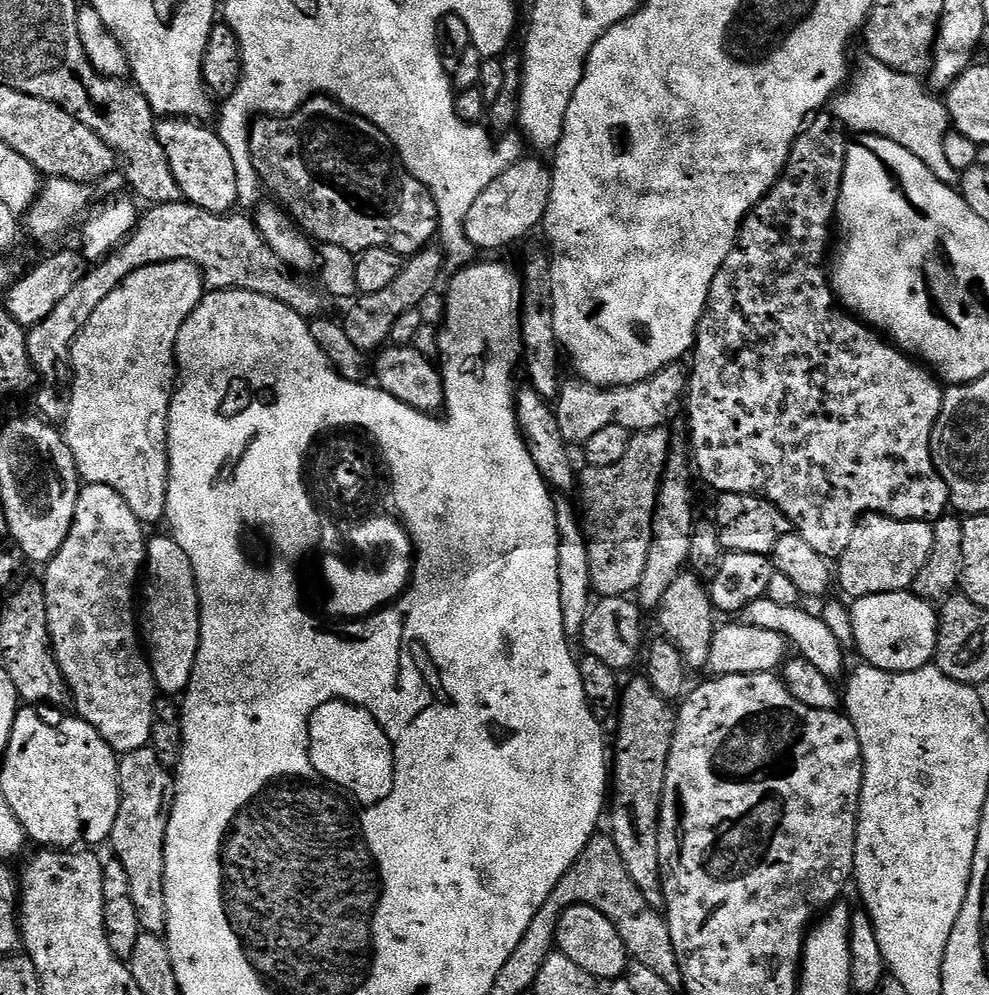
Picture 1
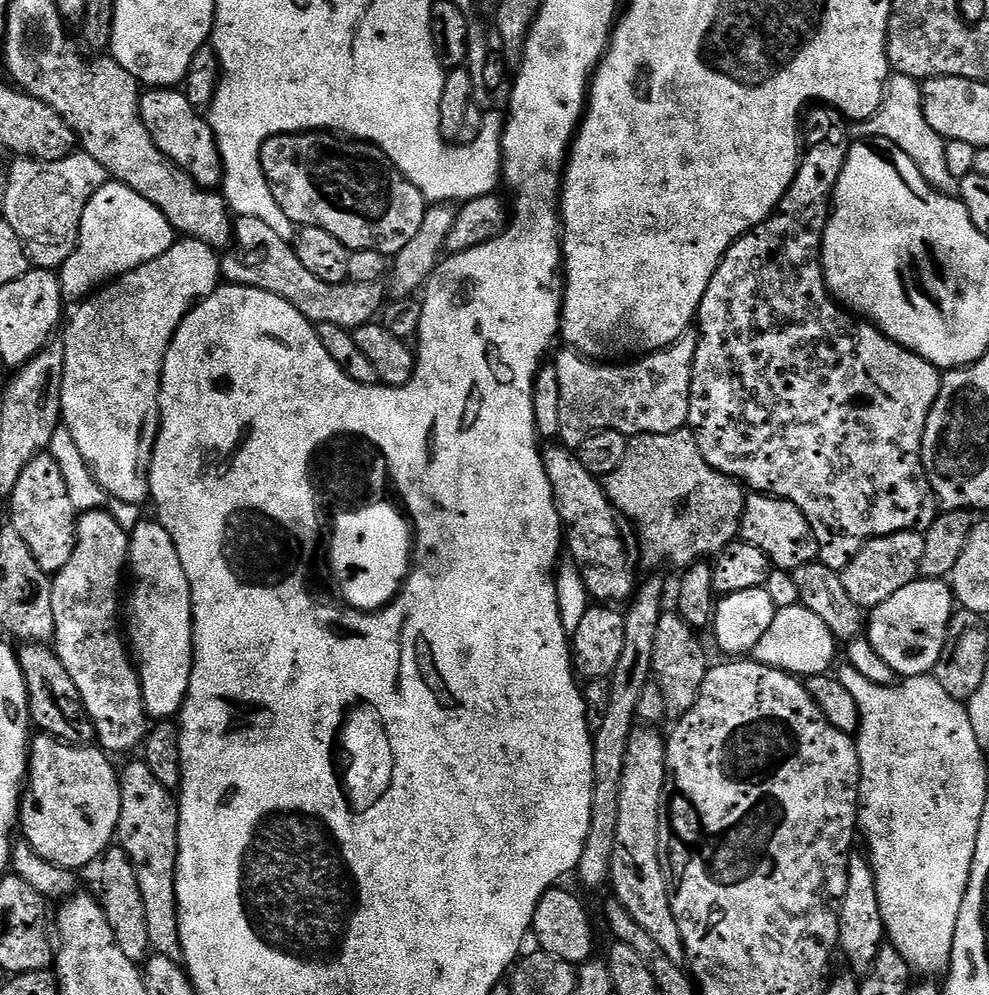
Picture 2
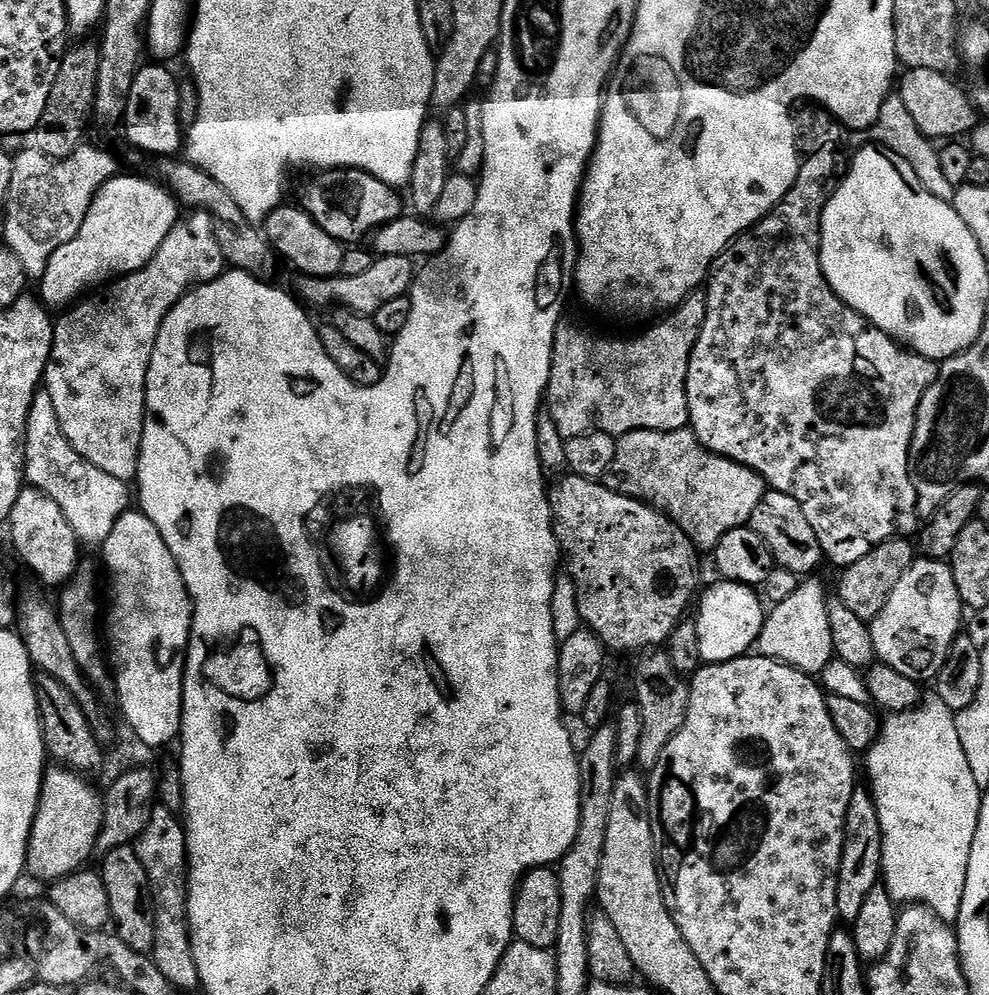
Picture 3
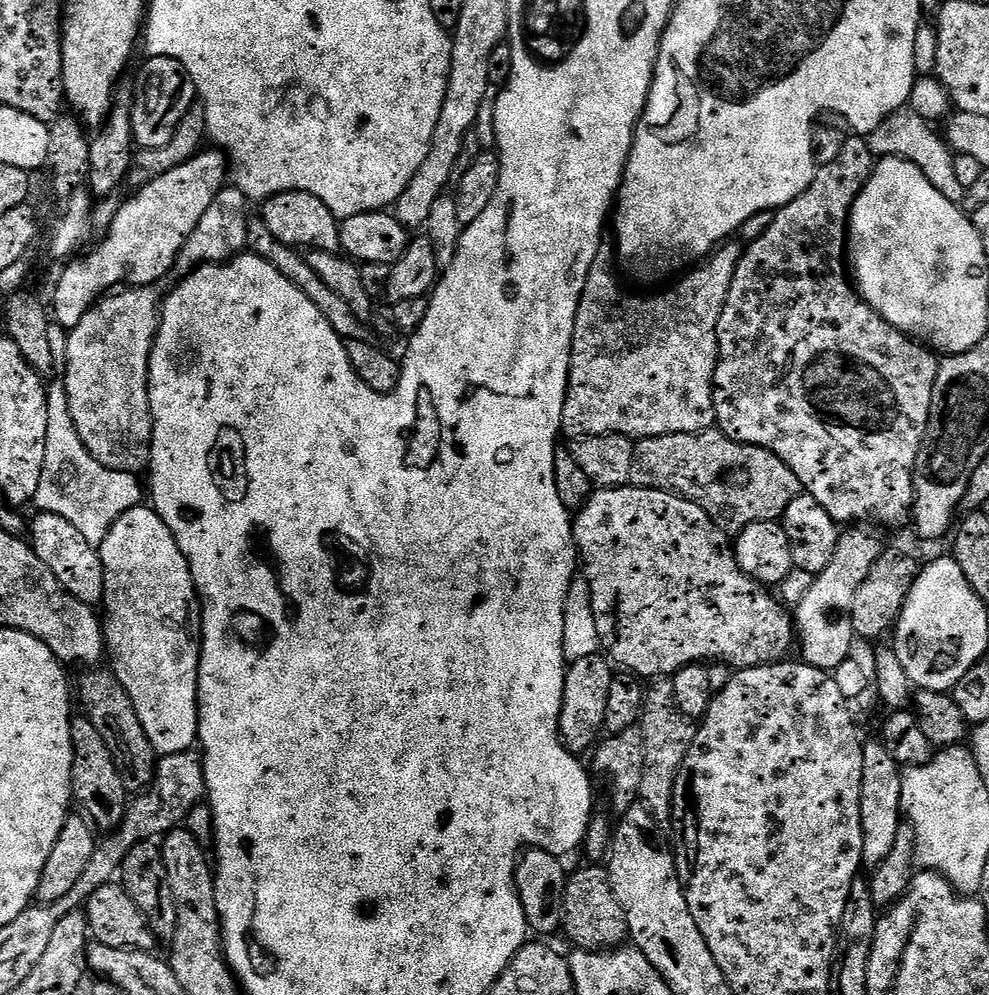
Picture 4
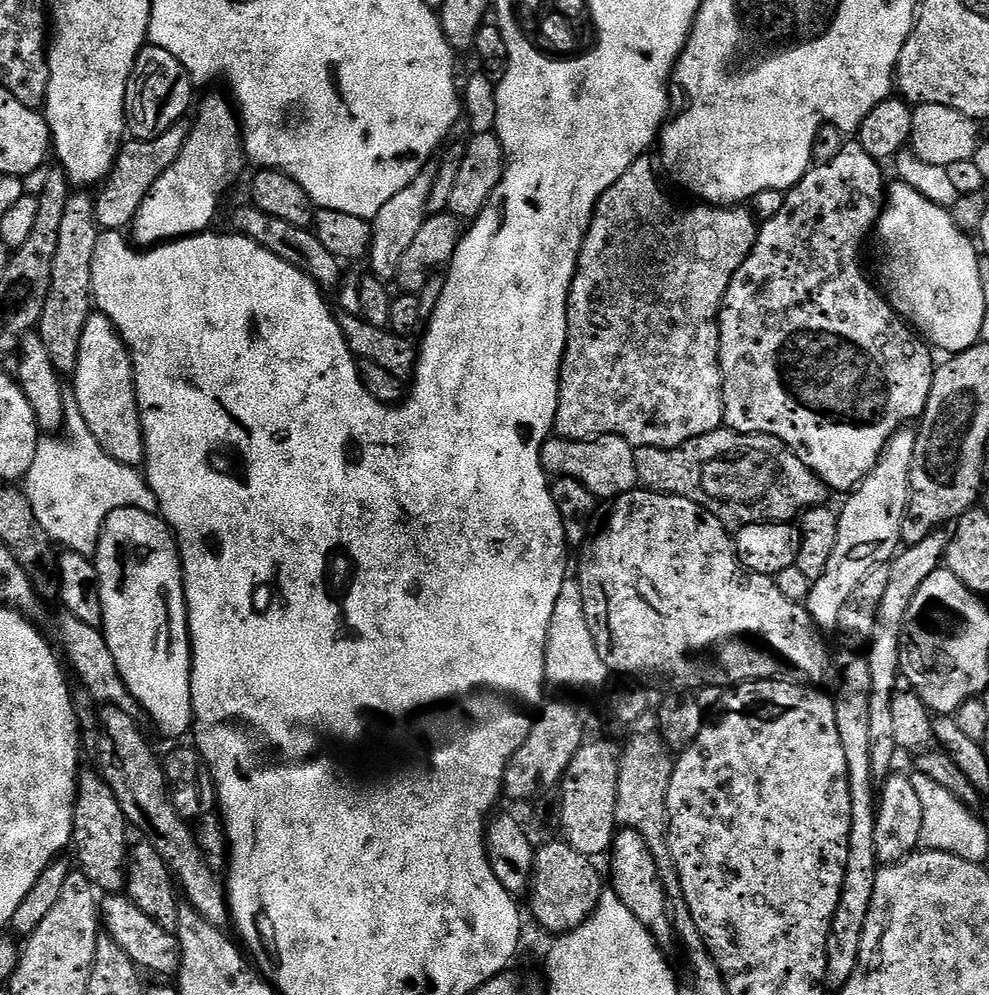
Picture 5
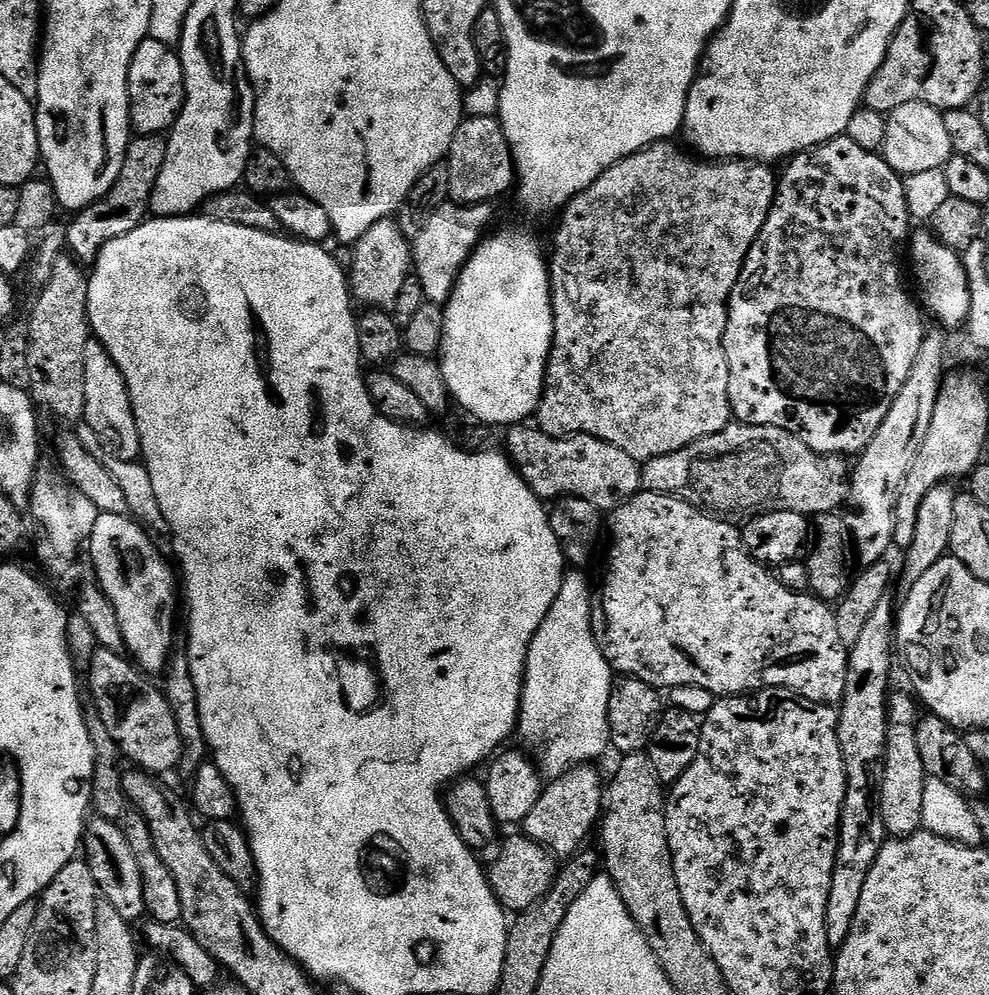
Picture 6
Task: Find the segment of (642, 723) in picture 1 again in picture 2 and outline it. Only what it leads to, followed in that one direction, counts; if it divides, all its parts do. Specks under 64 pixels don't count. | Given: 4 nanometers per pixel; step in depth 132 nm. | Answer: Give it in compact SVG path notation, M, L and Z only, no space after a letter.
M652 726L637 727L630 734L629 745L626 746L610 888L616 891L615 899L658 942L659 948L670 959L680 962L685 959L684 943L682 934L678 934L678 922L674 922L665 868L659 861L658 805L666 797L666 785L670 780L668 746L665 737L660 737L655 730Z

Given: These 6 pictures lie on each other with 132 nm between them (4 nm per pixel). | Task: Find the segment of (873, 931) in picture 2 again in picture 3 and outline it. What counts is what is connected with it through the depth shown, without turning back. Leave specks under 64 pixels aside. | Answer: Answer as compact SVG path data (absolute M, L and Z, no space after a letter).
M857 790L848 811L848 830L844 861L840 863L840 915L841 921L856 922L864 909L867 896L881 883L880 857L884 841L881 837L881 809L867 791Z

